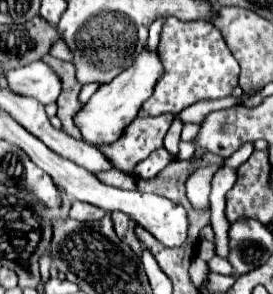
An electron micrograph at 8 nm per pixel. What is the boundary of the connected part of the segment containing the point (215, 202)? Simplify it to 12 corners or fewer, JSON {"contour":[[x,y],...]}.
{"contour":[[220,168],[210,182],[210,224],[216,254],[228,256],[224,202],[236,170]]}

